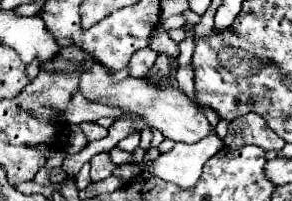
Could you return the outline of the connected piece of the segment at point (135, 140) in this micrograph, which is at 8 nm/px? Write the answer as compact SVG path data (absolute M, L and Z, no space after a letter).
M135 131L135 133L131 133L129 137L125 137L123 141L119 141L119 149L123 149L123 151L129 151L129 153L133 153L137 147L139 147L139 139L141 139L141 135L139 135L139 131Z

